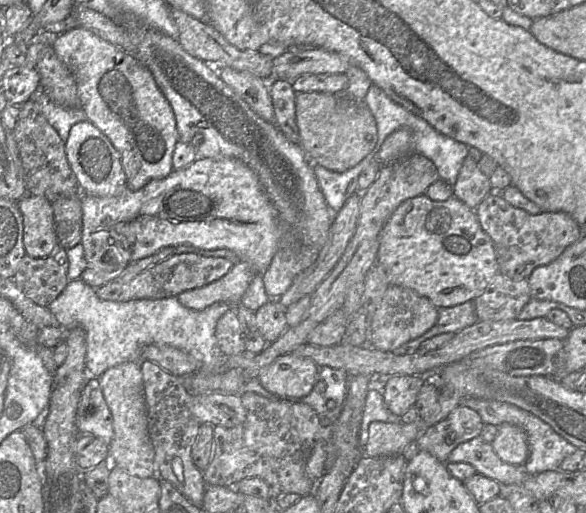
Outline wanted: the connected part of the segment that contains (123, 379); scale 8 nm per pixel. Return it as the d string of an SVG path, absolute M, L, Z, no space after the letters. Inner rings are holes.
M125 362L111 367L98 378L98 381L110 410L113 426L113 437L108 445L106 467L110 471L117 466L139 478L157 477L154 463L155 453L148 433L140 362Z

